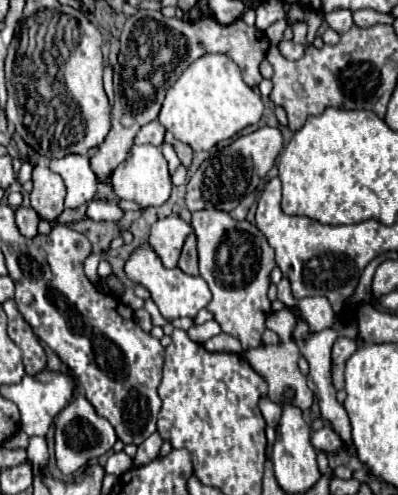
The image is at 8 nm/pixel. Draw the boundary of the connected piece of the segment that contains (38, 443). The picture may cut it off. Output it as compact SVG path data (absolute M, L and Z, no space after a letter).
M32 436L26 452L28 452L28 458L30 458L32 464L40 464L48 472L48 448L46 448L46 440L44 438Z

